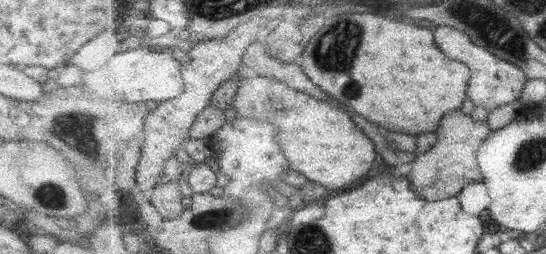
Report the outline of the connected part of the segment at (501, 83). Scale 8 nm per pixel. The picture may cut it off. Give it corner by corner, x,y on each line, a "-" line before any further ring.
454,27
438,28
436,30
436,42
438,46
442,46
442,50
446,50
446,54
450,54
450,58
466,62
470,66
471,80
468,88
468,100
472,100
476,106
482,105
488,110
498,108
502,104
510,104
514,100
522,98
529,79
526,77
525,71
515,66
510,61
499,58
486,47
480,46
473,40
470,40
468,34
454,30

